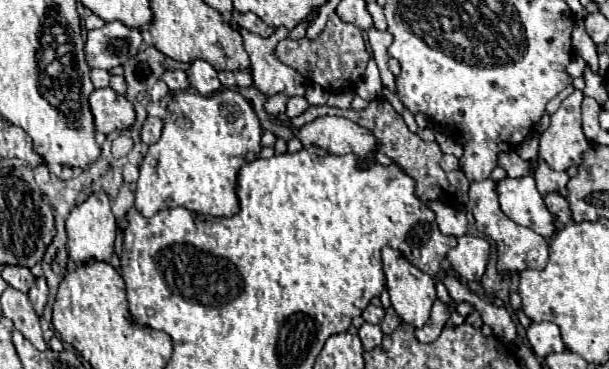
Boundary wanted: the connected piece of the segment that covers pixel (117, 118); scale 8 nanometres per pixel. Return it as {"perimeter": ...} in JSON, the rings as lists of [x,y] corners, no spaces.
{"perimeter":[[[100,88],[90,94],[90,110],[94,114],[96,130],[102,134],[110,134],[114,130],[130,128],[134,124],[134,108],[112,88]]]}

